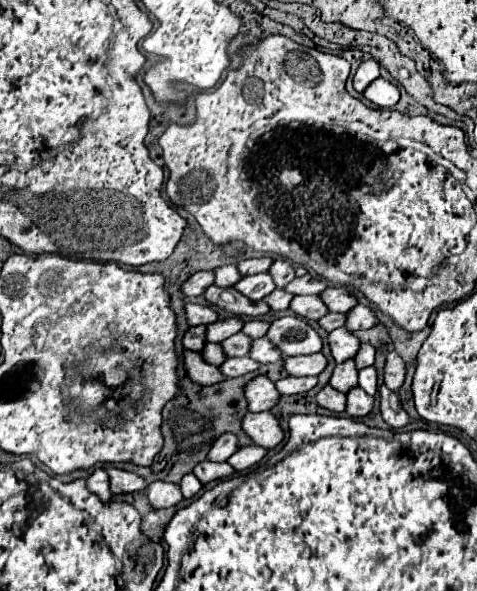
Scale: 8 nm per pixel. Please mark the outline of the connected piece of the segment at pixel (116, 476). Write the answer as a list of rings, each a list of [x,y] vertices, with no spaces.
[[[107,468],[107,474],[111,478],[111,492],[113,494],[135,494],[135,492],[147,490],[147,482],[133,472],[125,472],[119,468]]]

